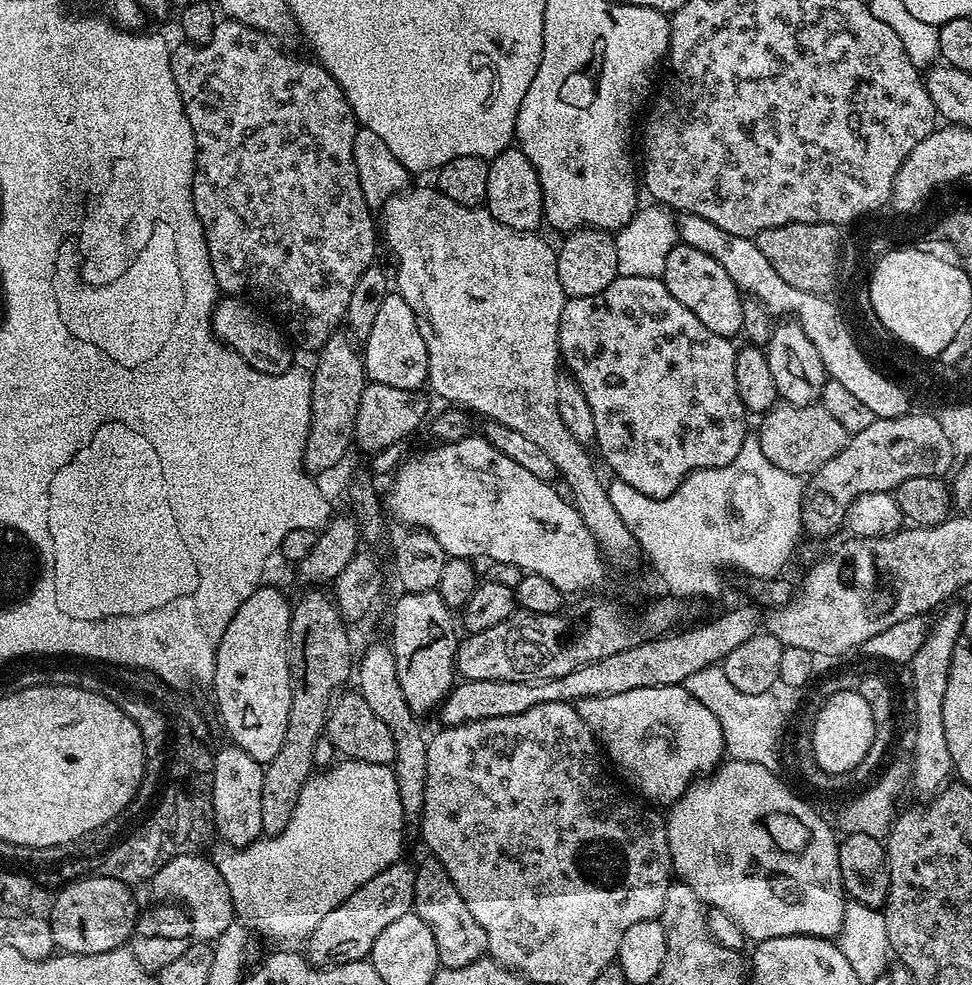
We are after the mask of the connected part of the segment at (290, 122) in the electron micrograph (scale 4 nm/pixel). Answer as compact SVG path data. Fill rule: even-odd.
M221 19L210 42L198 45L180 42L180 45L172 48L172 69L178 94L182 98L182 106L186 110L186 118L190 118L190 130L194 130L196 139L192 197L194 210L204 227L217 289L232 298L247 298L251 303L271 313L297 345L300 343L304 348L319 350L345 323L350 294L358 283L358 278L362 278L362 273L373 267L376 240L378 244L378 224L377 221L376 224L372 221L373 209L369 208L362 194L362 182L358 182L358 166L354 166L354 134L358 125L342 86L338 86L336 79L315 59L299 60L292 55L296 54L289 54L266 34L233 20Z

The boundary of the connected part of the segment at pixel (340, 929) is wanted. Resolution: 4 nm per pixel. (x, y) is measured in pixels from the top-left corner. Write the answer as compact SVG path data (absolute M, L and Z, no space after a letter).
M397 862L386 866L370 882L358 886L350 898L346 898L306 938L306 955L308 961L317 966L331 966L334 964L349 964L355 960L363 960L371 957L374 941L378 934L395 922L398 918L409 915L413 911L414 902L414 878L416 869L410 863Z

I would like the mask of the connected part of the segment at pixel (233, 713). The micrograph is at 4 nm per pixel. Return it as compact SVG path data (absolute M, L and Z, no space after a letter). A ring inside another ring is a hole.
M267 586L258 587L254 590L254 594L250 594L250 598L246 598L246 602L242 602L242 606L238 606L238 614L234 614L234 618L230 618L230 626L226 626L226 634L222 634L222 642L218 642L214 678L210 688L211 691L216 691L216 708L220 711L220 720L224 723L224 728L228 731L229 738L232 739L229 741L235 747L246 750L246 754L250 754L250 758L254 758L262 765L269 764L274 758L274 754L278 754L278 749L282 747L282 738L286 738L286 726L290 718L292 687L290 686L290 670L288 669L288 631L290 630L292 605L293 601L291 599L287 600L278 589L267 588Z

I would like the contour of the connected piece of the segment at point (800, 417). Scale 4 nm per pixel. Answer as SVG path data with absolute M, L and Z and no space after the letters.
M783 402L763 413L758 429L762 454L774 462L786 474L807 478L818 471L834 454L848 445L850 434L823 406L817 402L806 406L794 406Z

